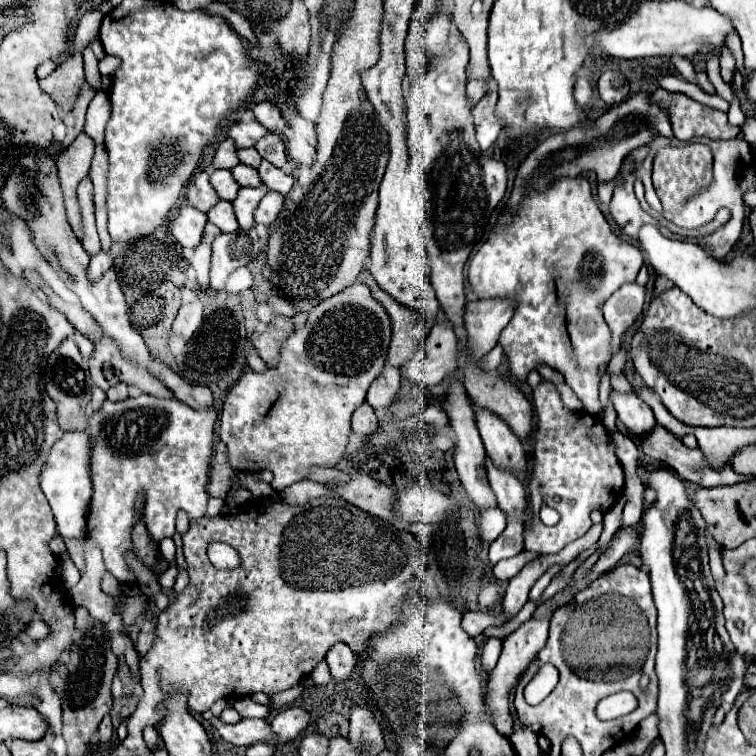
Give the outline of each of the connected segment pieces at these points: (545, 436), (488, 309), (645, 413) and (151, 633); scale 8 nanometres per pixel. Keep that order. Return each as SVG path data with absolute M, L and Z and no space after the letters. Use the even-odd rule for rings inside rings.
M543 379L533 389L533 407L539 419L533 445L533 471L529 477L529 505L531 519L523 531L525 551L537 555L553 555L565 549L571 541L583 537L591 523L589 513L593 509L611 509L623 491L623 467L615 455L615 445L603 423L585 413L571 413L559 401L555 385ZM541 505L549 505L559 511L561 519L555 527L545 527L539 519Z
M511 297L479 299L467 303L465 309L467 333L471 333L471 341L475 341L475 349L479 349L481 357L497 345L499 333L511 321L513 313L515 301L511 301Z
M611 391L611 401L617 411L619 421L635 435L641 435L655 427L655 417L653 417L651 407L643 403L635 393Z
M147 619L147 621L143 621L141 631L139 631L139 637L137 637L137 643L135 643L137 653L139 655L145 655L149 651L149 647L153 645L153 639L155 639L155 625Z

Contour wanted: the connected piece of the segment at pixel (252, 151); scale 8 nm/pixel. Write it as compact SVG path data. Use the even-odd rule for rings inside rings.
M255 147L239 149L239 151L237 151L237 157L239 157L239 161L241 161L243 165L249 165L249 167L259 167L259 163L261 163L261 157L259 157L259 153L257 153Z

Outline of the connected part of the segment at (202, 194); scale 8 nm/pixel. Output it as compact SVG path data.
M201 171L193 177L193 181L189 183L189 187L185 189L185 199L189 205L193 205L195 209L207 213L217 201L219 197L215 195L211 183L209 183L209 173Z

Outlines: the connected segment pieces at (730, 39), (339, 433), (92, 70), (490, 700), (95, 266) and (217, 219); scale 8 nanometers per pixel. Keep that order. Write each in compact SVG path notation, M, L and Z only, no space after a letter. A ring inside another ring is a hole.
M732 31L726 39L726 45L730 48L736 60L736 68L740 70L742 75L746 74L744 69L744 55L741 47L741 40L736 31Z
M353 283L331 299L321 301L309 311L307 323L283 341L275 367L267 367L263 373L245 371L227 391L219 419L219 439L227 445L229 467L249 473L269 469L275 475L273 489L283 491L305 479L311 465L337 465L345 455L351 433L351 415L365 401L371 381L385 367L389 341L391 319L385 307L373 299L367 285Z
M85 47L85 51L83 51L83 59L85 59L85 77L87 77L87 81L91 85L95 85L97 89L101 89L101 75L99 75L99 69L97 69L99 61L95 59L95 55L91 53L89 47Z
M531 617L529 621L525 621L517 631L513 631L503 641L503 651L501 651L501 657L497 661L497 667L489 675L487 695L485 695L487 697L487 707L489 707L489 713L491 713L491 719L495 721L495 727L505 737L509 737L513 733L513 721L511 721L511 715L509 715L507 695L517 685L517 679L521 677L523 669L527 669L527 665L533 661L535 653L539 653L543 649L543 645L547 641L547 631L549 631L549 617Z
M99 251L97 255L91 257L91 263L89 263L89 275L91 275L91 279L99 279L113 265L113 253L111 251Z
M219 201L209 213L207 213L209 221L213 225L217 225L221 229L221 233L235 233L239 229L235 213L233 213L233 205L227 201Z

